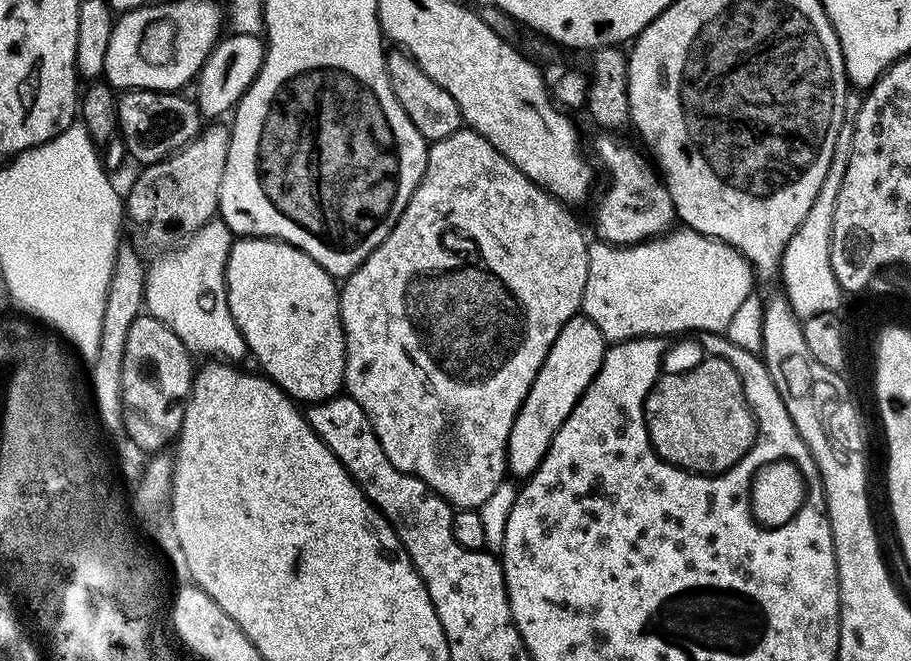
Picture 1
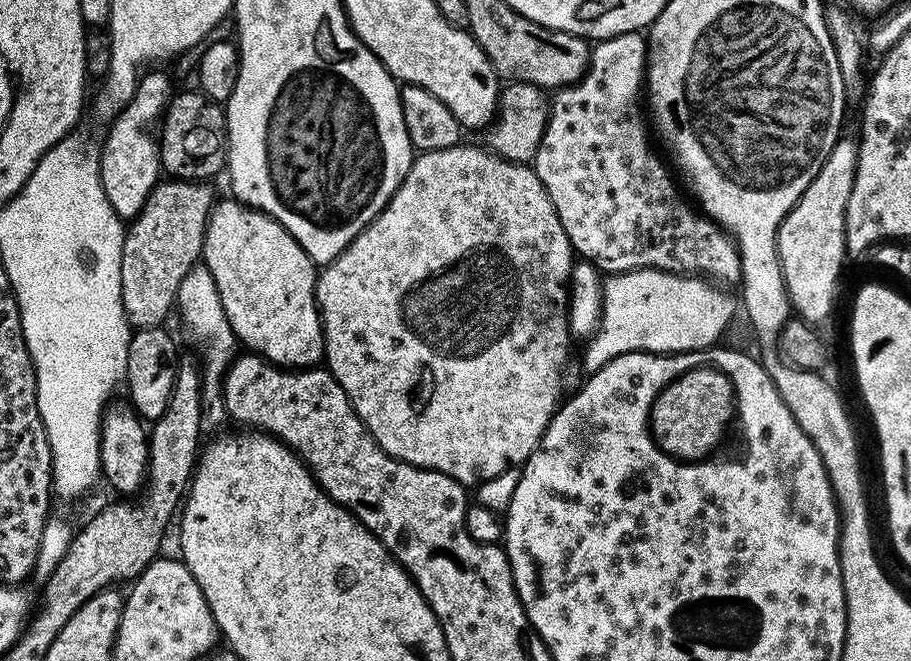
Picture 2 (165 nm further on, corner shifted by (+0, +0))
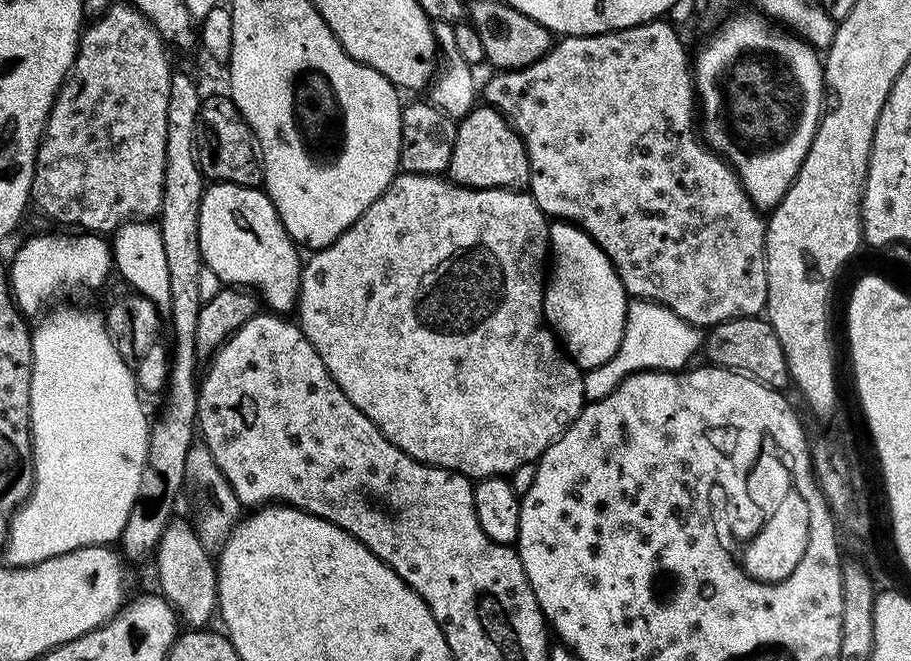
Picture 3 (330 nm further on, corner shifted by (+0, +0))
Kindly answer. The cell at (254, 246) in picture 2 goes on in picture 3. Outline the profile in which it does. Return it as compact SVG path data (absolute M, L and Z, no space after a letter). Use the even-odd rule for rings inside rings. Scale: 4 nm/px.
M215 182L209 183L204 189L204 197L202 198L202 206L198 214L198 242L202 250L202 258L204 259L205 269L209 273L213 272L214 275L220 279L219 283L224 286L243 286L256 293L257 297L265 305L268 304L273 313L288 314L288 311L297 307L300 298L300 269L302 267L302 256L299 256L298 245L295 240L289 236L288 231L282 226L282 222L278 218L278 214L274 210L274 206L270 202L268 193L260 188L247 188L246 186L238 186L237 184L218 184Z

